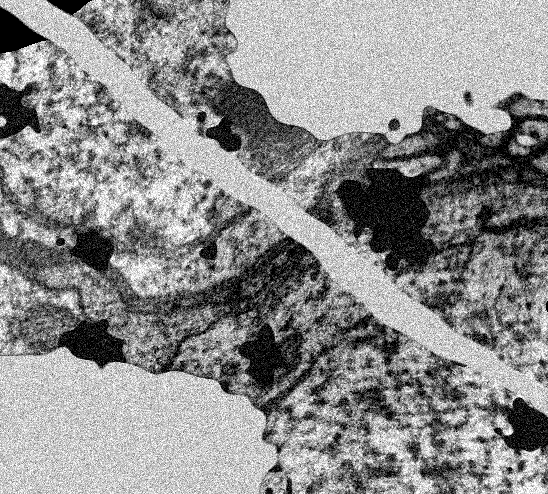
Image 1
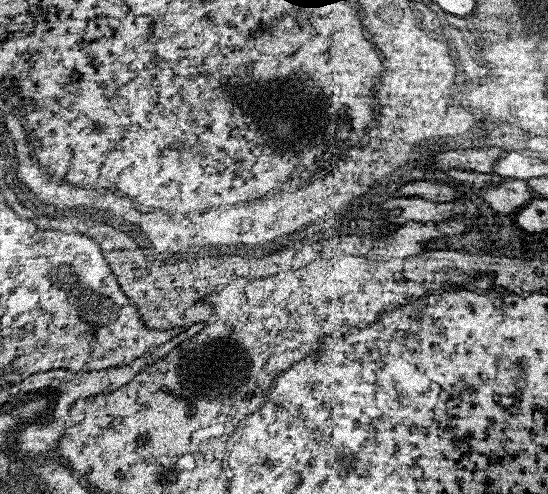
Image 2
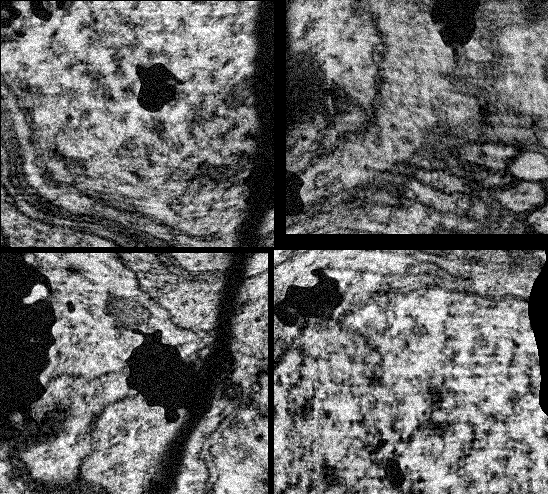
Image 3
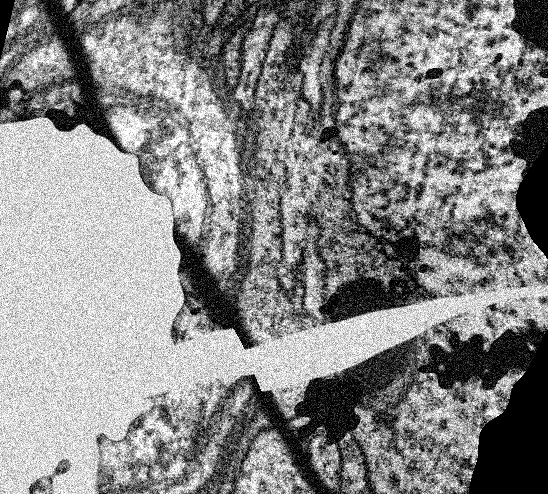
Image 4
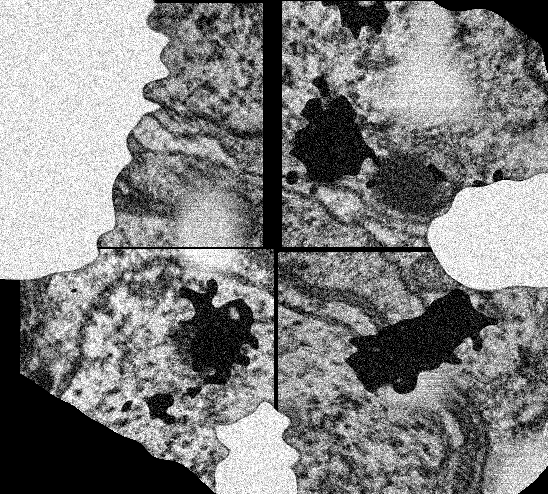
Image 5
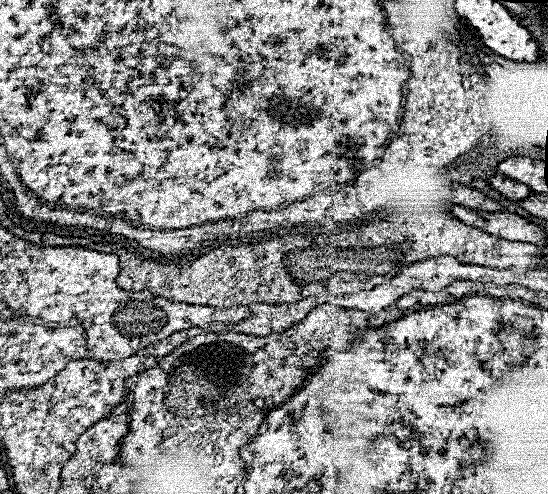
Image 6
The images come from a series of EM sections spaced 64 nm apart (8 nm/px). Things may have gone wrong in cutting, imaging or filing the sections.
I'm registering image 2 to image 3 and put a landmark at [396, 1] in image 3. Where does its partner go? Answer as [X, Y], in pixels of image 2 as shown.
[405, 29]

